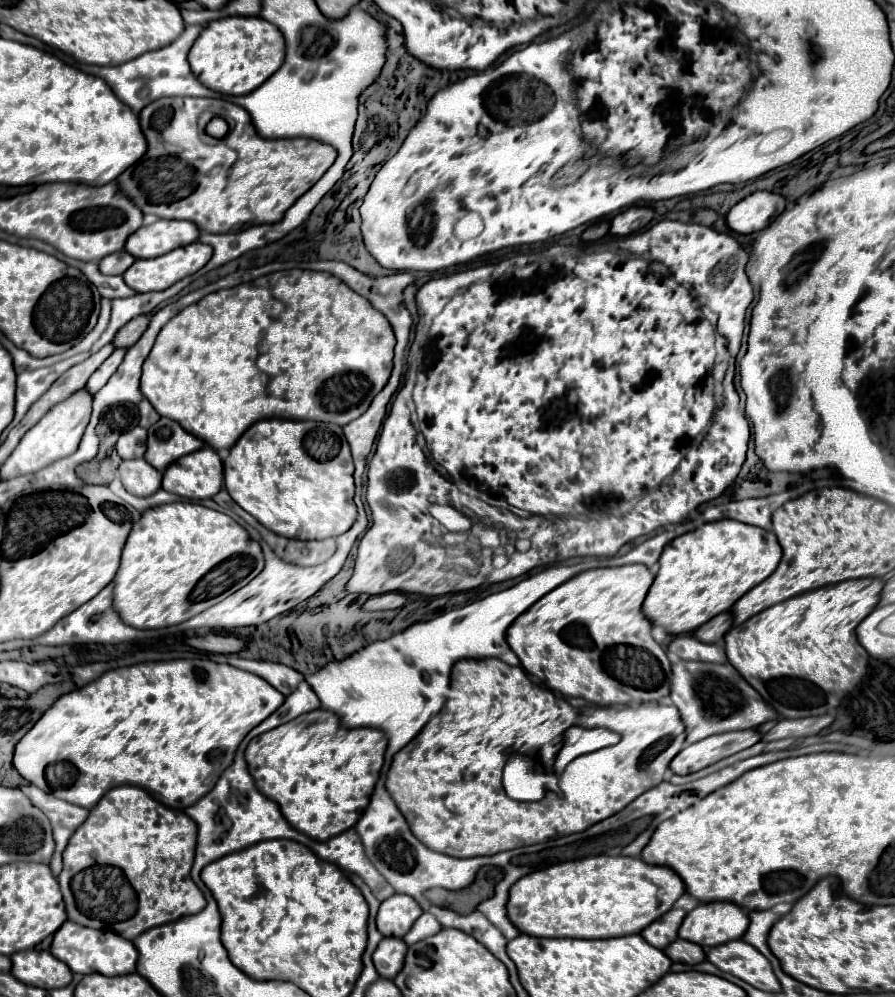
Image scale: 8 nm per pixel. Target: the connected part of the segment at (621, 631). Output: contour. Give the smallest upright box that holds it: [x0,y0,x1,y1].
[507,564,671,706]

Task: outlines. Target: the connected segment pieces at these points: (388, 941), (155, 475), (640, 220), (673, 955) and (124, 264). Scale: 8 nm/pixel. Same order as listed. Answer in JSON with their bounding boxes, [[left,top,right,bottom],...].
[[373,938,407,980],[119,458,161,496],[609,206,655,236],[665,940,705,964],[99,250,135,274]]

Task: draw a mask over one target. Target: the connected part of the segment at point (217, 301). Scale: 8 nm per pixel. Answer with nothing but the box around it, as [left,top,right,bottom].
[141,270,395,448]

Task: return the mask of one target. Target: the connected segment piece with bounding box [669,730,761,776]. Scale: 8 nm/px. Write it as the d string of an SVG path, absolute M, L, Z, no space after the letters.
M741 730L741 732L729 732L729 734L719 734L713 738L705 738L701 742L695 742L687 748L683 748L673 762L669 764L669 768L675 774L691 774L697 772L709 764L715 764L735 752L741 752L745 748L751 748L753 744L757 744L761 740L759 732L753 730Z

